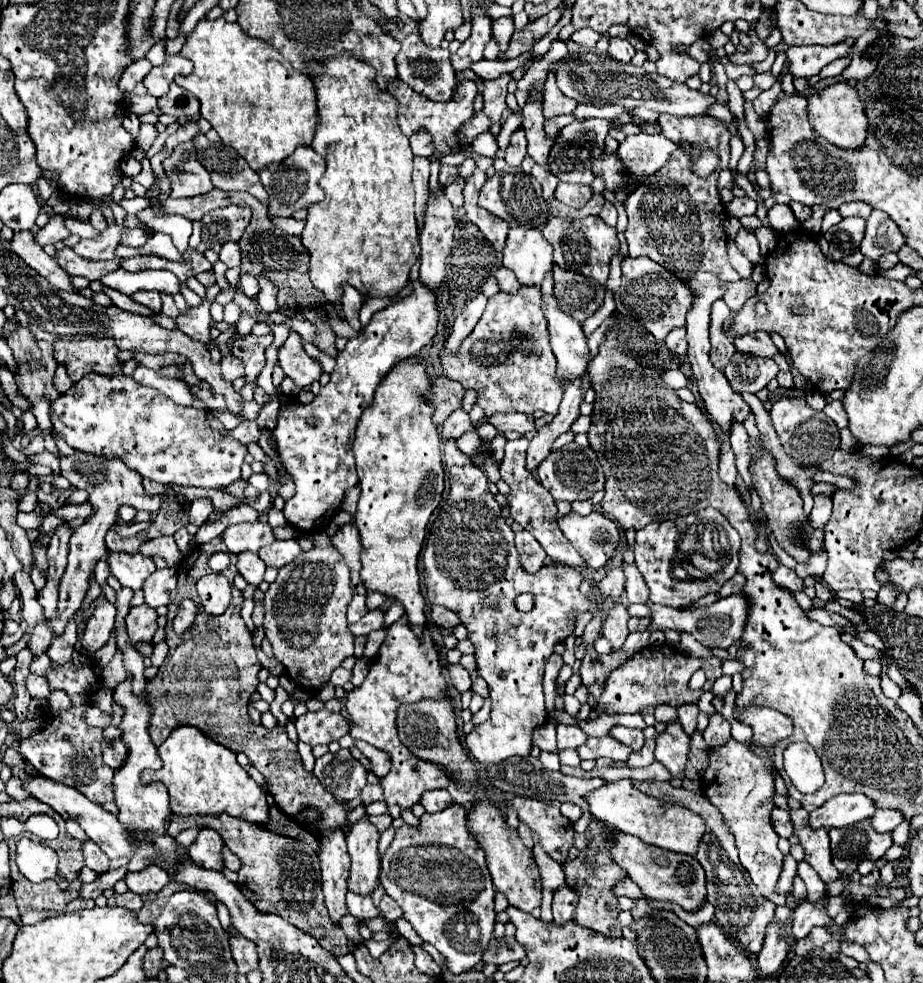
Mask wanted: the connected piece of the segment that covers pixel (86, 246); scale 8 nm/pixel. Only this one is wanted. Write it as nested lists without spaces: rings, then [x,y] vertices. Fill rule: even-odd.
[[[113,223],[105,231],[101,231],[97,237],[93,237],[93,239],[81,239],[75,245],[73,251],[77,255],[81,255],[85,259],[93,259],[93,261],[97,261],[97,259],[113,259],[115,257],[113,253],[117,249],[117,245],[119,245],[121,235],[123,235],[125,229],[127,227],[123,223],[121,225]]]

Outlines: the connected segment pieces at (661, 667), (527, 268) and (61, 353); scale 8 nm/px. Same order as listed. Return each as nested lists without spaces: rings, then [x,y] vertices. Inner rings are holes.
[[[647,647],[647,649],[631,655],[621,667],[611,671],[609,679],[603,685],[603,695],[593,709],[597,715],[603,715],[603,713],[621,715],[621,713],[641,713],[645,707],[661,705],[661,703],[671,703],[673,707],[679,707],[683,703],[697,703],[701,693],[711,689],[713,681],[721,675],[723,675],[721,659],[717,659],[717,657],[693,659],[693,657],[687,657],[669,647],[667,647],[667,651],[663,647]],[[697,669],[703,669],[707,673],[707,681],[701,689],[691,691],[689,679],[693,675],[693,671],[697,671]]]
[[[513,227],[503,251],[503,265],[517,275],[521,285],[539,287],[553,267],[553,247],[539,229]]]
[[[85,339],[85,341],[55,341],[55,359],[65,363],[71,381],[79,381],[89,371],[121,373],[117,369],[117,345],[113,339]]]

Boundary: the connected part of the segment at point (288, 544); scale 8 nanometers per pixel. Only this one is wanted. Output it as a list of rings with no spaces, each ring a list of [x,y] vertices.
[[[295,539],[291,541],[275,541],[273,545],[261,547],[259,549],[259,557],[269,565],[269,567],[283,567],[289,565],[293,559],[297,559],[301,555],[301,547]]]

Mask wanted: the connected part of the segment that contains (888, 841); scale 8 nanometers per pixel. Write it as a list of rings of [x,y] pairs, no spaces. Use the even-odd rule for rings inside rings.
[[[871,819],[859,821],[857,825],[829,829],[833,865],[839,873],[853,873],[855,863],[861,859],[881,859],[893,845],[891,833],[877,833]]]

